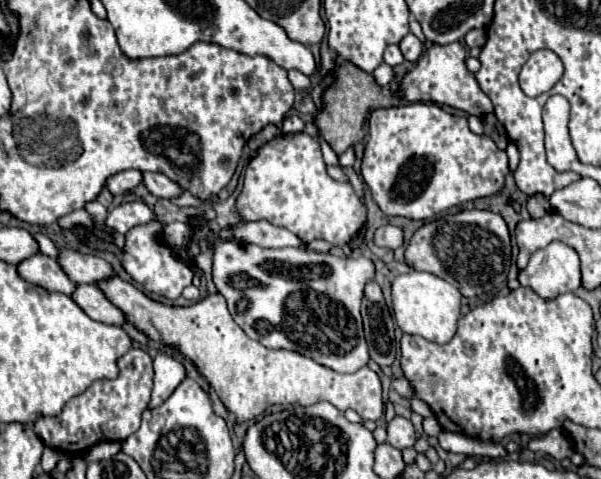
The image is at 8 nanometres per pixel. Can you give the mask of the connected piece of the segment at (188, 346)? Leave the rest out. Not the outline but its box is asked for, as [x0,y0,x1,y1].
[96,276,384,424]

